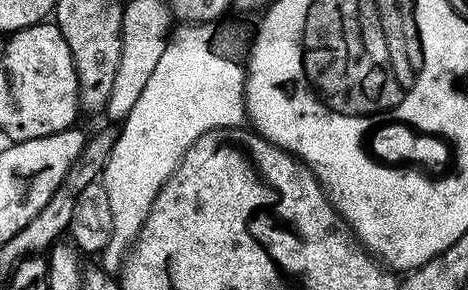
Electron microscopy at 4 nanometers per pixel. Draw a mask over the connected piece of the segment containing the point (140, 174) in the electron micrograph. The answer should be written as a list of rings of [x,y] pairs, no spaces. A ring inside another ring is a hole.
[[[187,24],[177,25],[167,37],[164,53],[156,62],[143,93],[137,98],[135,106],[126,115],[119,127],[115,144],[107,158],[100,175],[100,183],[104,186],[111,206],[112,236],[108,245],[100,253],[99,265],[111,274],[117,273],[133,245],[135,237],[142,229],[143,222],[150,213],[152,202],[158,192],[173,174],[197,138],[213,129],[241,127],[246,120],[245,65],[232,58],[245,53],[246,42],[241,34],[232,26],[225,24]]]

